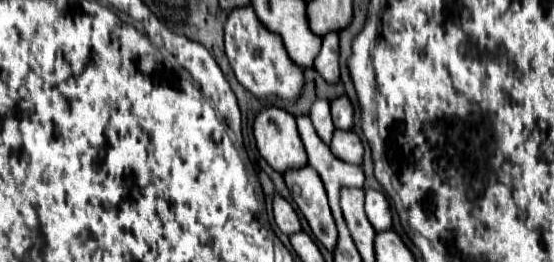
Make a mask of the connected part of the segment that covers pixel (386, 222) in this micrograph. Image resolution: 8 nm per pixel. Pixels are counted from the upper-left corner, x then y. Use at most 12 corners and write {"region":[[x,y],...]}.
{"region":[[367,189],[367,219],[377,231],[393,227],[393,213],[381,191]]}

